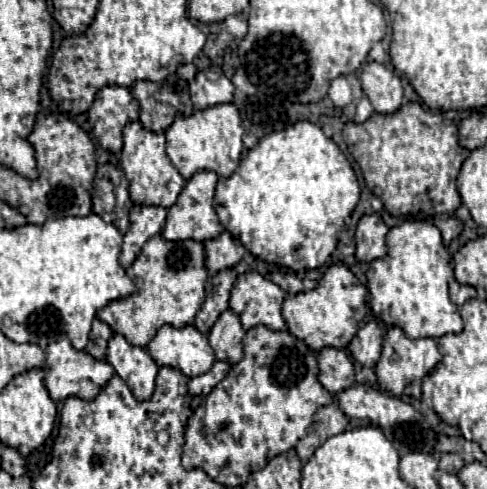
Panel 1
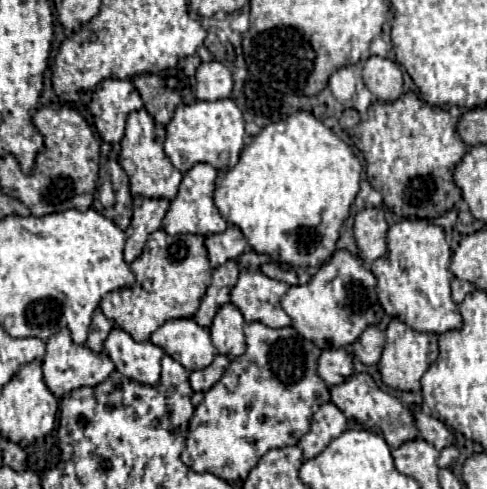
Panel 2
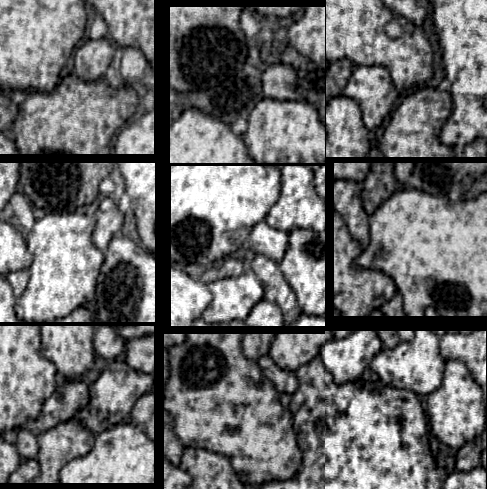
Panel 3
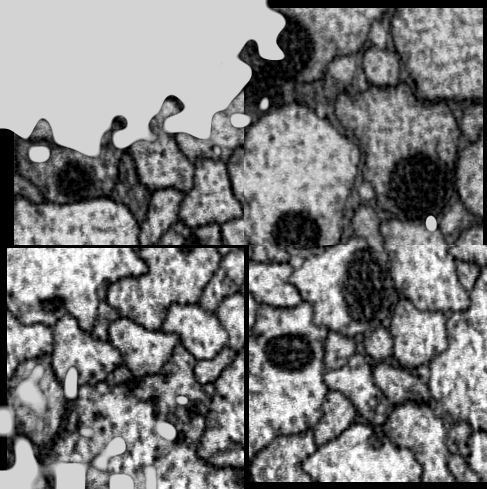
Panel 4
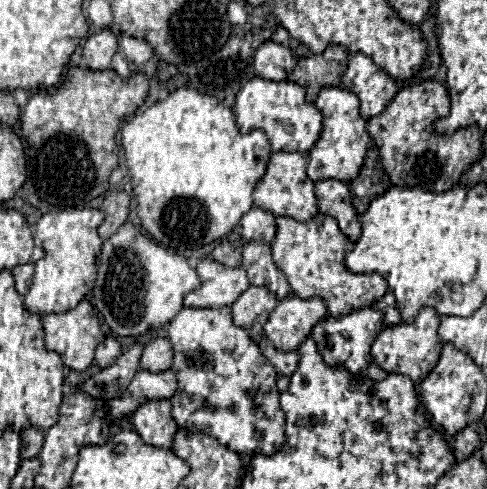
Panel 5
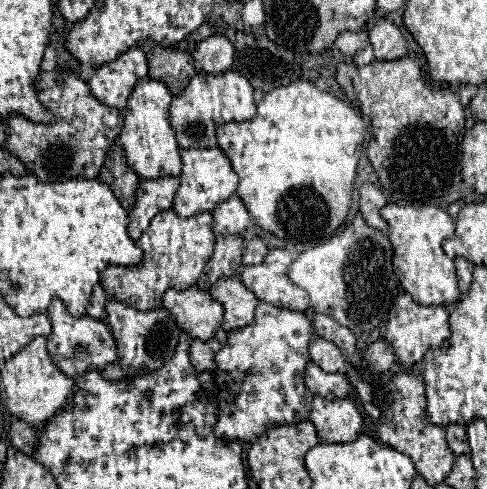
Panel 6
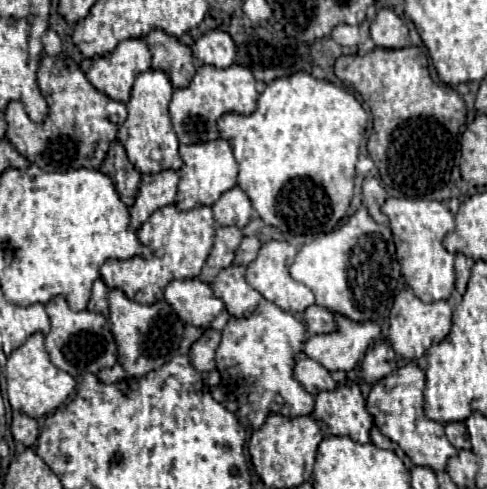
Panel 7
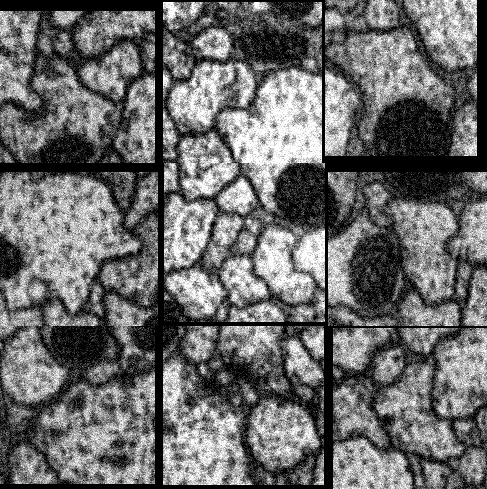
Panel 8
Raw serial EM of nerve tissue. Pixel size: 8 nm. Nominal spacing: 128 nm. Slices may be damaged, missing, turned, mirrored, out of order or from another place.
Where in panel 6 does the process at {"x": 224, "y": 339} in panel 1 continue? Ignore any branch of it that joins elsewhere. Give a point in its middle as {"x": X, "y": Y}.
{"x": 239, "y": 303}

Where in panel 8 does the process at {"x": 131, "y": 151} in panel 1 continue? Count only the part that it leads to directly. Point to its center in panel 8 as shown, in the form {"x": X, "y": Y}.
{"x": 144, "y": 141}

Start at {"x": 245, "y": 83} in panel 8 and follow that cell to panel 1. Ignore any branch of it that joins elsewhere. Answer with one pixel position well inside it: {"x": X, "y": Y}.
{"x": 211, "y": 139}

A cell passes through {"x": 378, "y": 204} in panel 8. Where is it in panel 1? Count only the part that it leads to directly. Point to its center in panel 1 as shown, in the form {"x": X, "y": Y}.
{"x": 372, "y": 233}

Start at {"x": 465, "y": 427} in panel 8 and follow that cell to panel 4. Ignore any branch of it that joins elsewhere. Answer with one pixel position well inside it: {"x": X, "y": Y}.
{"x": 459, "y": 434}

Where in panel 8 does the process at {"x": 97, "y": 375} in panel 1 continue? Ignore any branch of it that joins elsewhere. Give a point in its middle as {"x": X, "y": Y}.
{"x": 75, "y": 332}

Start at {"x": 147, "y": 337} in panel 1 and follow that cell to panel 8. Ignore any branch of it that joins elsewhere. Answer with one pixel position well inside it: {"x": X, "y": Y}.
{"x": 179, "y": 231}

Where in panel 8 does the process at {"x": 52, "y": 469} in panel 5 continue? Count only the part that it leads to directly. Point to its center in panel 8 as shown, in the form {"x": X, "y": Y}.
{"x": 405, "y": 408}

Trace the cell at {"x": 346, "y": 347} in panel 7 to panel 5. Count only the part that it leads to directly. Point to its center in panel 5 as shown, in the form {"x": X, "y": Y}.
{"x": 156, "y": 357}

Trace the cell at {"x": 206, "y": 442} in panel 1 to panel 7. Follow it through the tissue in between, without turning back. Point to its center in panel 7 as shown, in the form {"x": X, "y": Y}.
{"x": 256, "y": 358}

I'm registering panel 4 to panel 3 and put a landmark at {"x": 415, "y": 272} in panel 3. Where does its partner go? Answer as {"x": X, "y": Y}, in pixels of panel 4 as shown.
{"x": 85, "y": 286}

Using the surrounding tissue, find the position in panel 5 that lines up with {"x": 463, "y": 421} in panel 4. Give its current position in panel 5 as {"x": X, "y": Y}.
{"x": 28, "y": 428}

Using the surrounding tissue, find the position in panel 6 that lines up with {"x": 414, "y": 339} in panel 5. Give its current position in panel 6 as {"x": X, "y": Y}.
{"x": 72, "y": 339}

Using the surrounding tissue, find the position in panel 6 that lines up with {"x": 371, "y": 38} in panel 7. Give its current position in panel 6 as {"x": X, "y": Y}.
{"x": 371, "y": 38}

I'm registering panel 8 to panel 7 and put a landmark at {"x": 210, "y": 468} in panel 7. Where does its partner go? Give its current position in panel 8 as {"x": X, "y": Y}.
{"x": 209, "y": 464}

